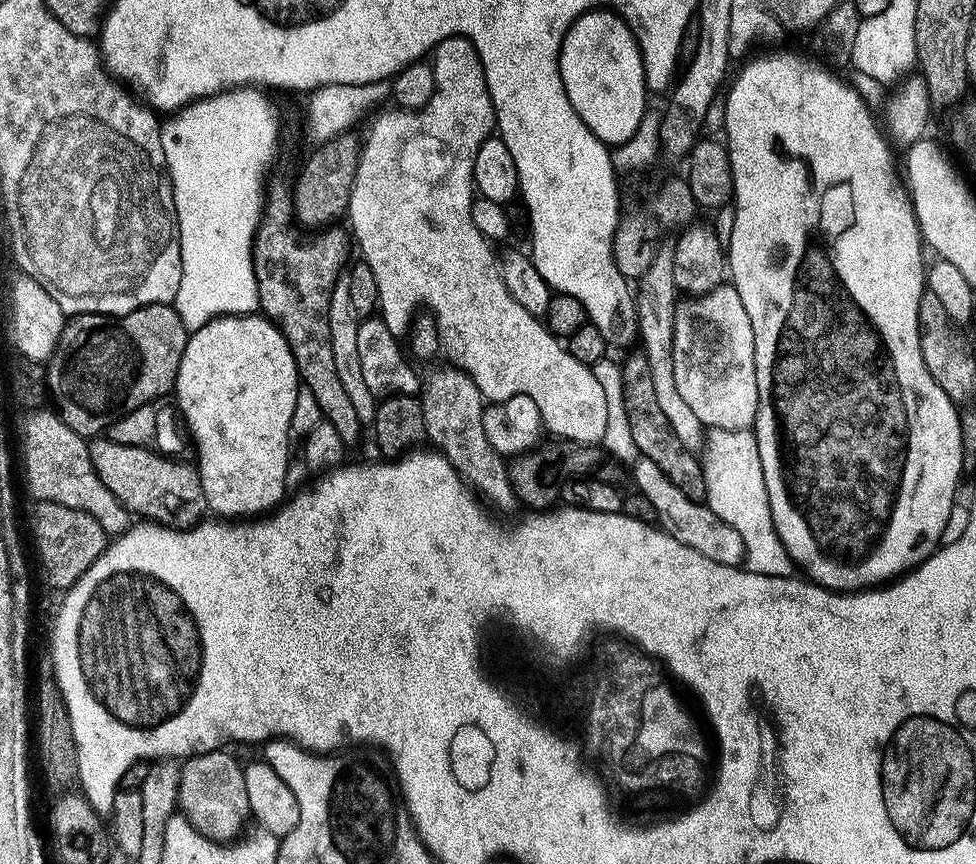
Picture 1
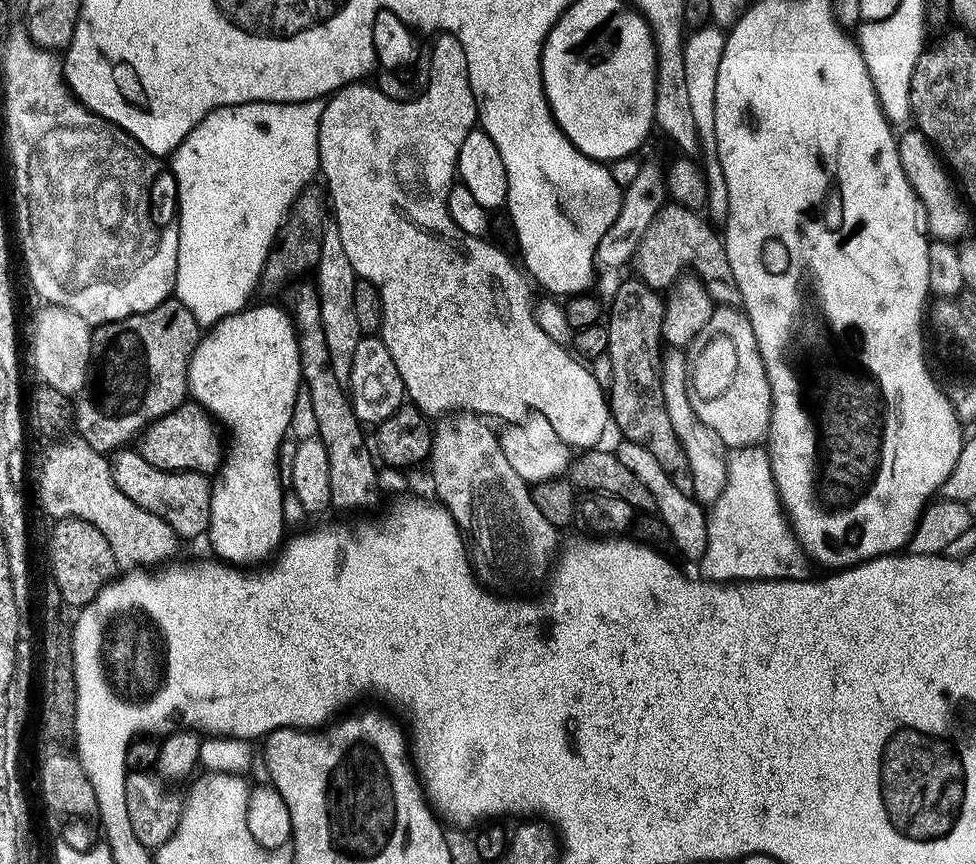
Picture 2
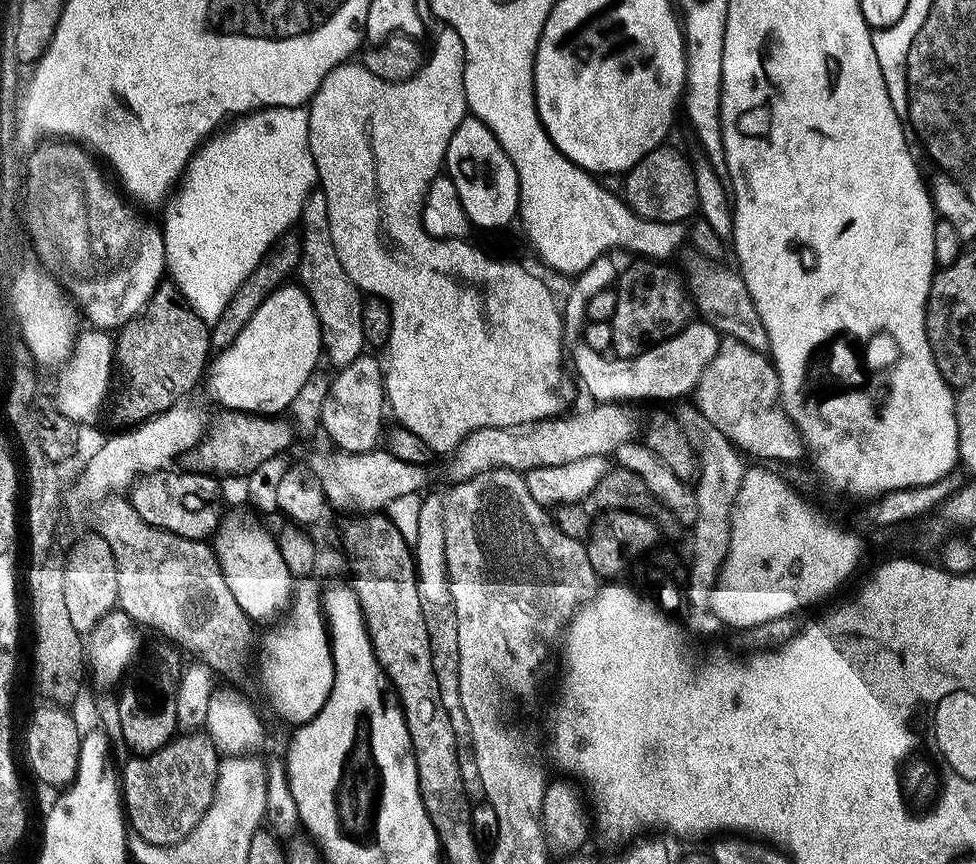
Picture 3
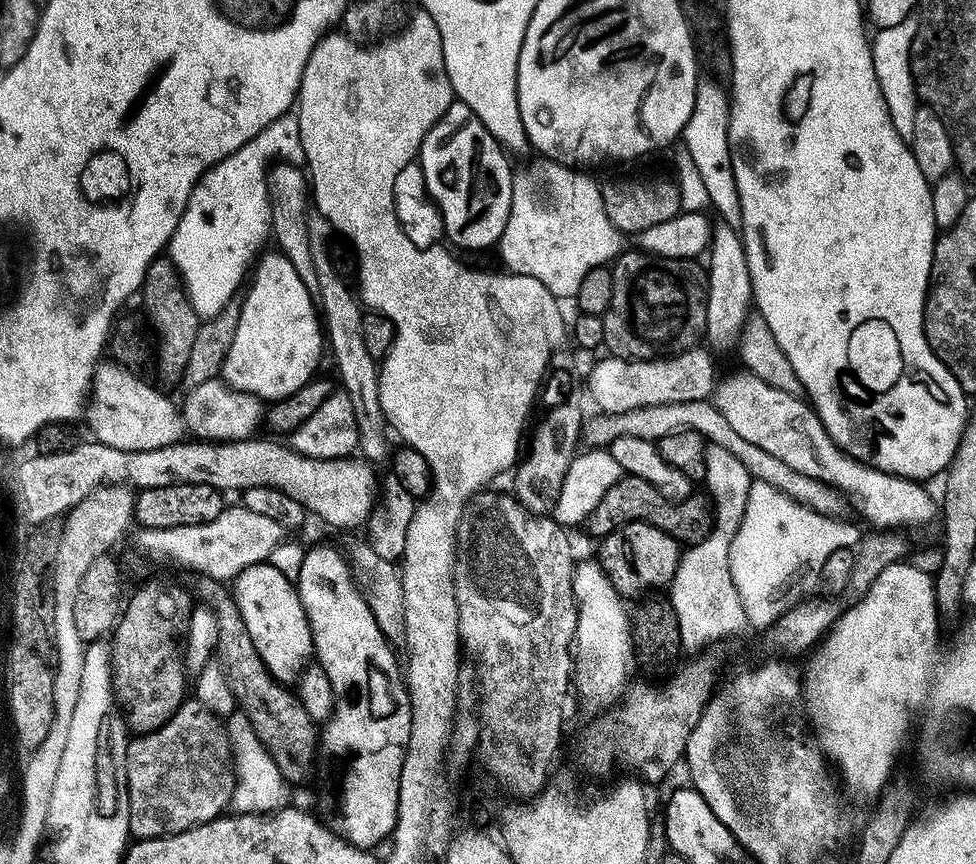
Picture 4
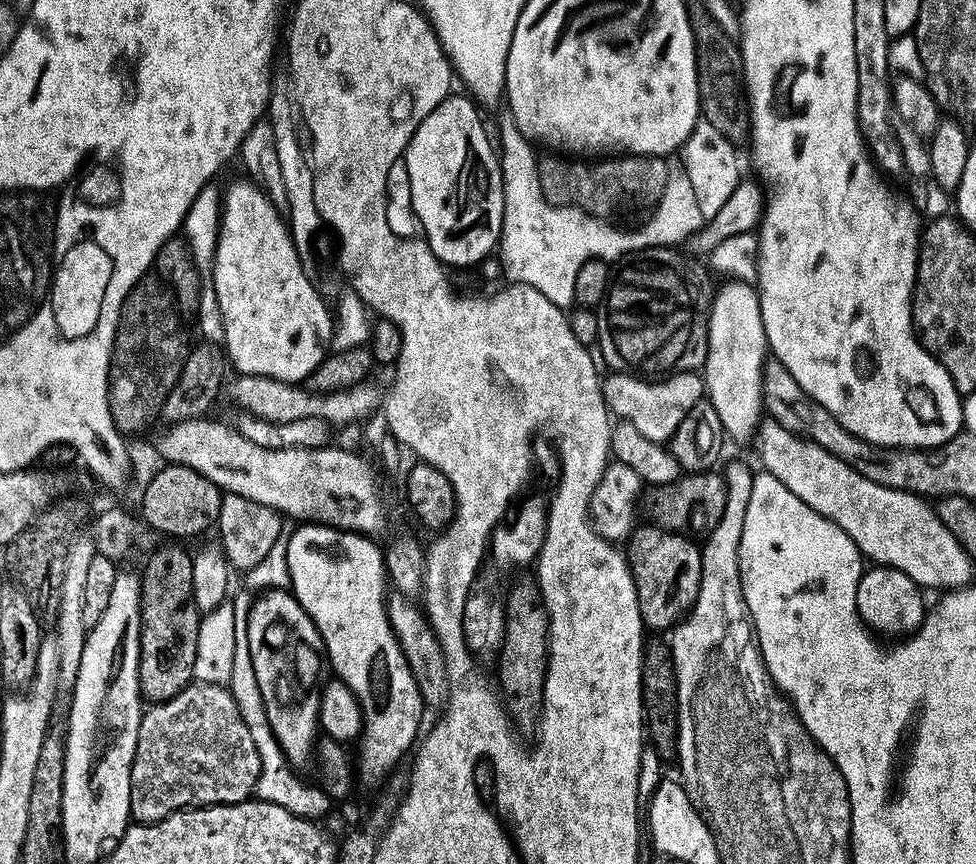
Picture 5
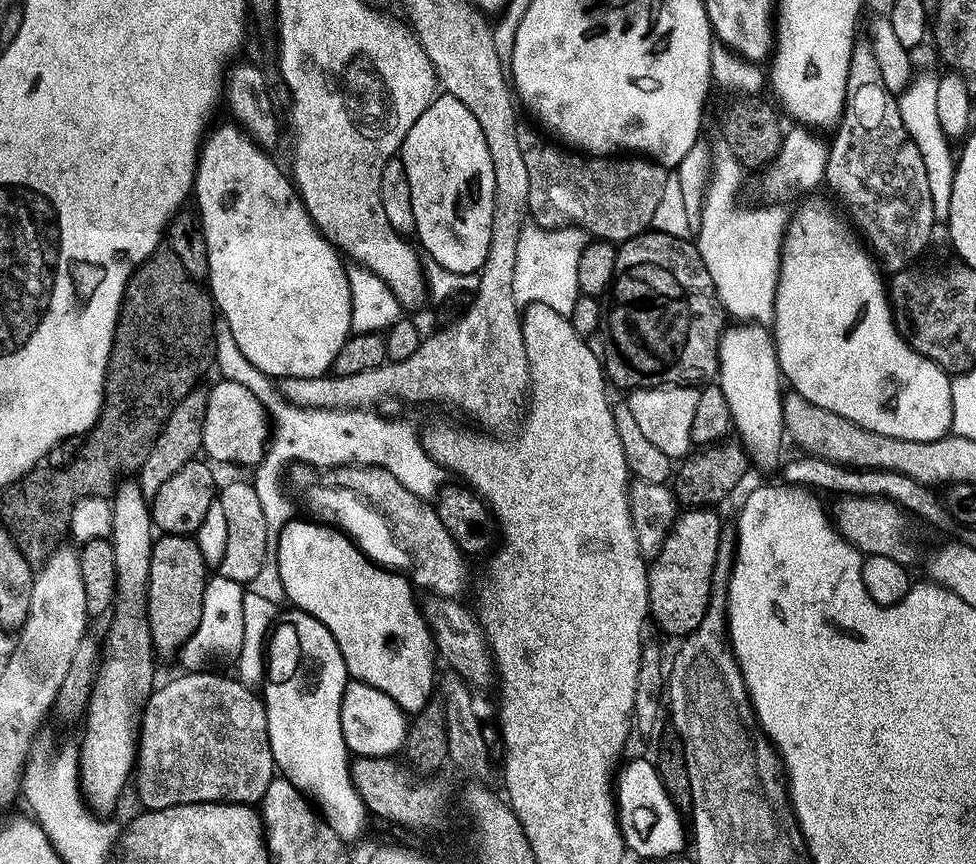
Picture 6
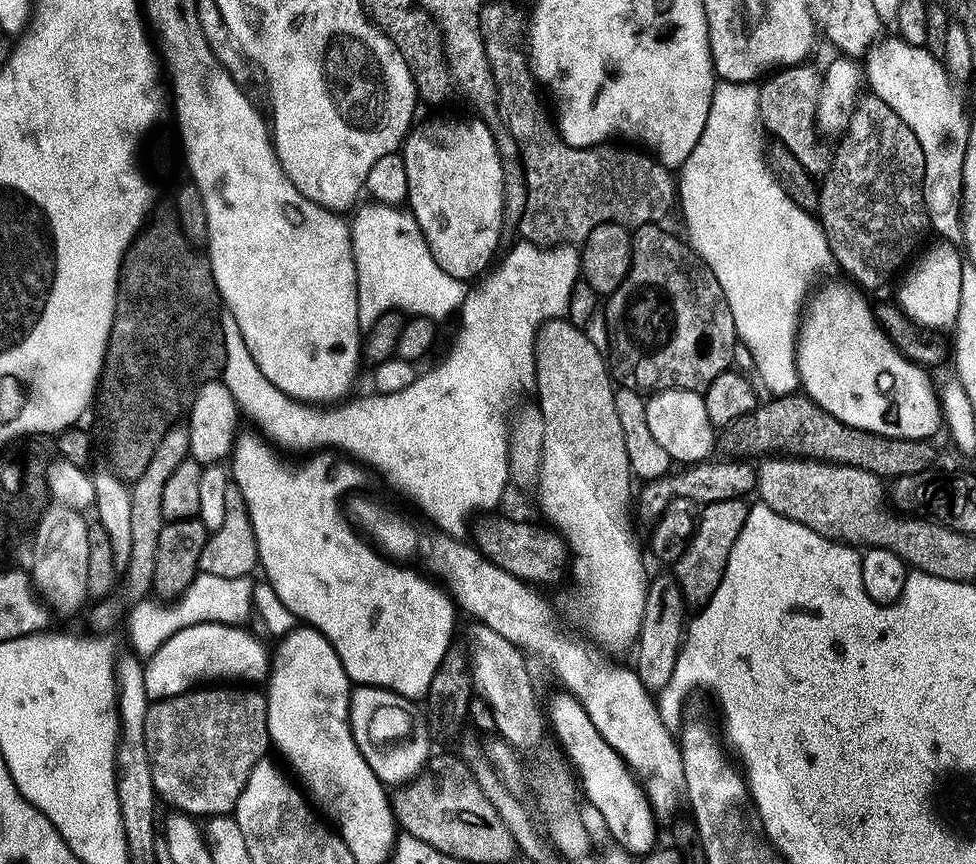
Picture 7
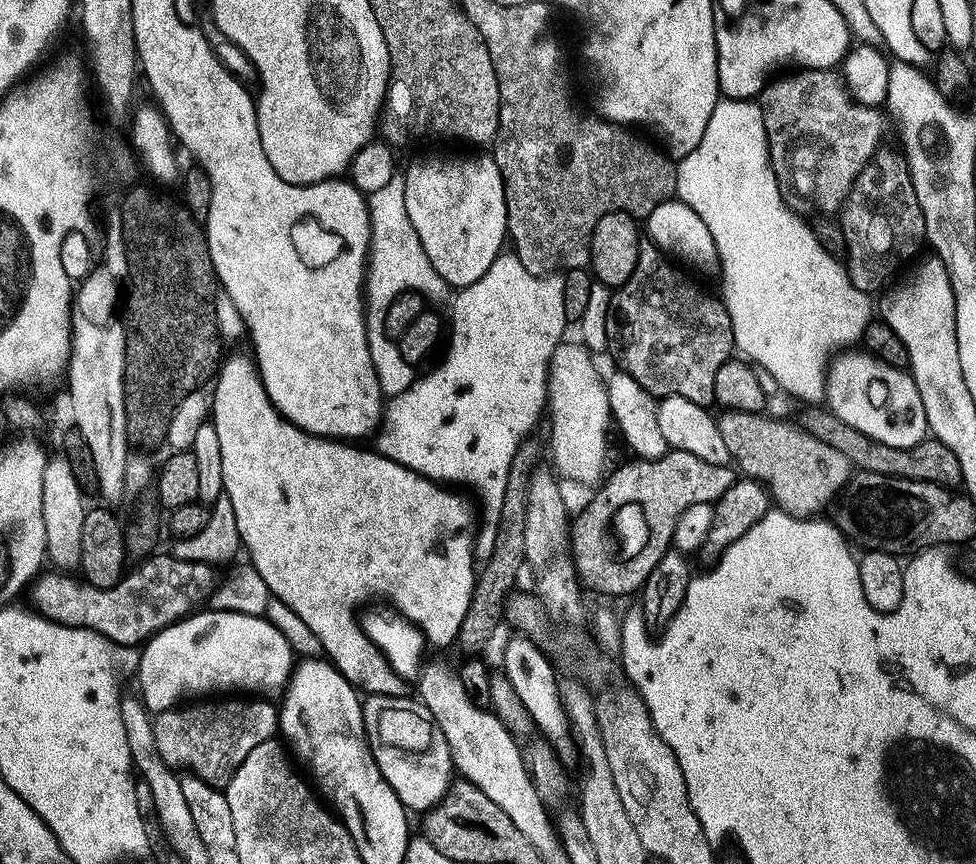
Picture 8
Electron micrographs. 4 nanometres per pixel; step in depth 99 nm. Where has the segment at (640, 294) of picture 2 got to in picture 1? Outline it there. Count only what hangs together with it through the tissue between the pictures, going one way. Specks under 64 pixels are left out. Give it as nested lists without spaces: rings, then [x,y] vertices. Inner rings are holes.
[[[636,350],[636,353],[629,358],[628,361],[623,361],[622,364],[624,370],[624,401],[626,402],[626,418],[630,418],[630,434],[634,434],[634,446],[636,447],[637,453],[643,459],[654,462],[654,466],[658,466],[658,470],[662,470],[662,474],[666,474],[666,478],[670,478],[670,482],[674,482],[674,486],[678,486],[678,490],[682,490],[682,494],[686,494],[686,498],[691,500],[703,501],[705,499],[706,493],[704,490],[704,470],[699,459],[696,460],[693,453],[686,446],[682,446],[682,442],[678,442],[678,434],[674,434],[674,430],[670,430],[670,422],[666,422],[666,414],[662,414],[662,410],[658,406],[658,397],[656,391],[654,390],[654,382],[650,382],[650,366],[648,365],[648,359],[644,356],[643,351]]]

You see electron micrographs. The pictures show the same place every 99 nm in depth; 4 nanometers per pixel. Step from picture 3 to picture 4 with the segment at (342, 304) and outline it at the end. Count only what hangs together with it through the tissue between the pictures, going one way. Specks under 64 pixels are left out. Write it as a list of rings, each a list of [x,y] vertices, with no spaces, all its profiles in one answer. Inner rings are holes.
[[[276,162],[267,169],[268,200],[272,203],[272,231],[275,247],[292,263],[302,282],[310,290],[319,289],[314,262],[310,258],[306,218],[310,211],[310,180],[303,167],[287,162]]]

